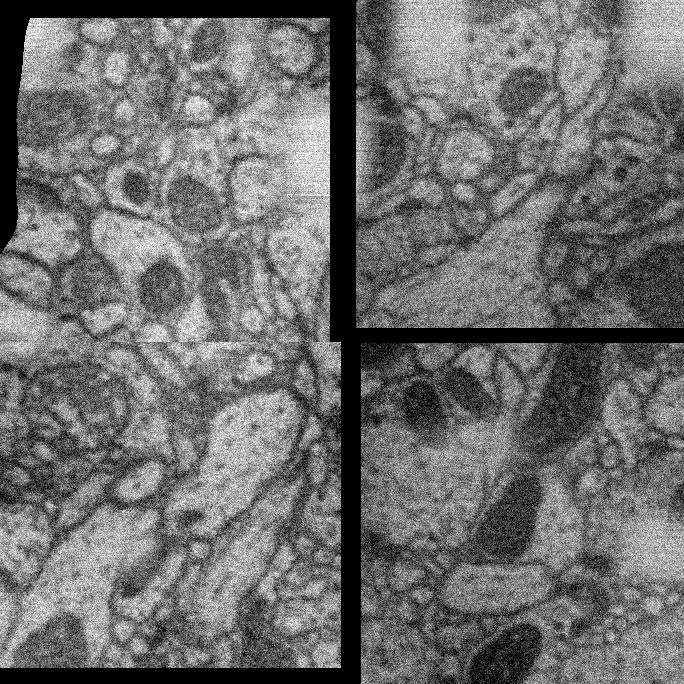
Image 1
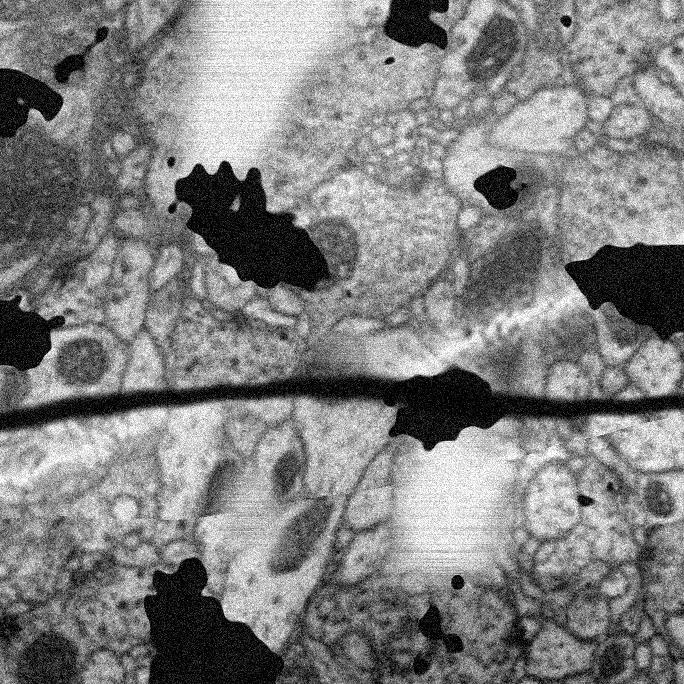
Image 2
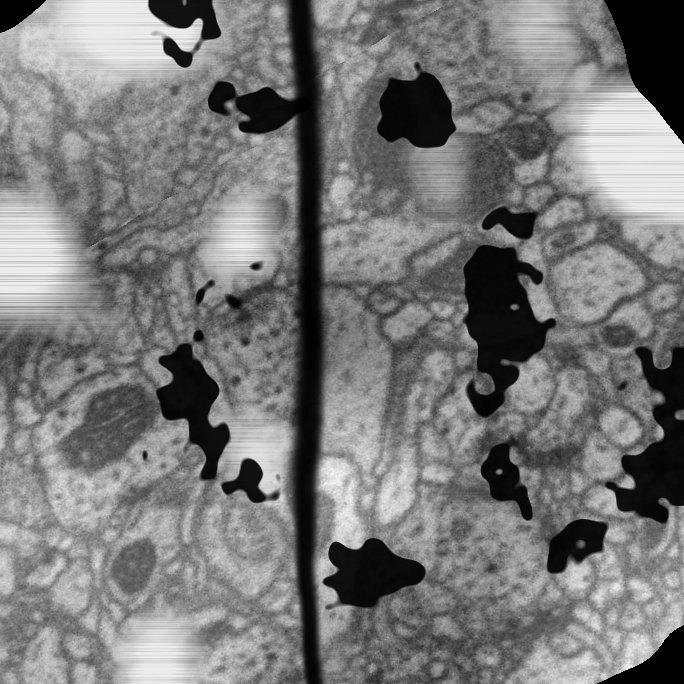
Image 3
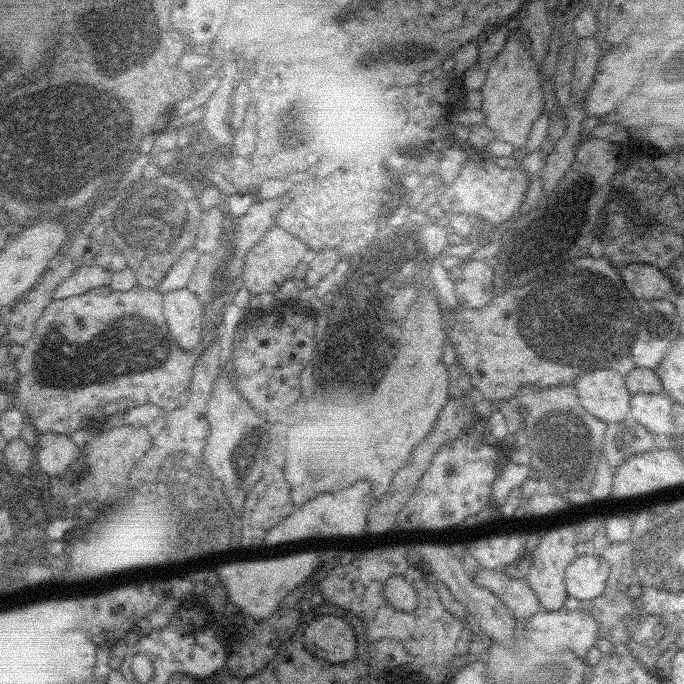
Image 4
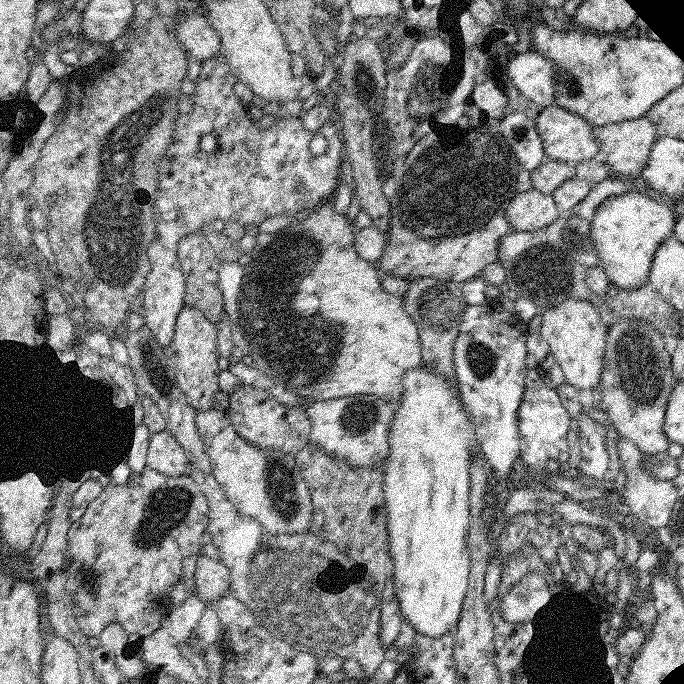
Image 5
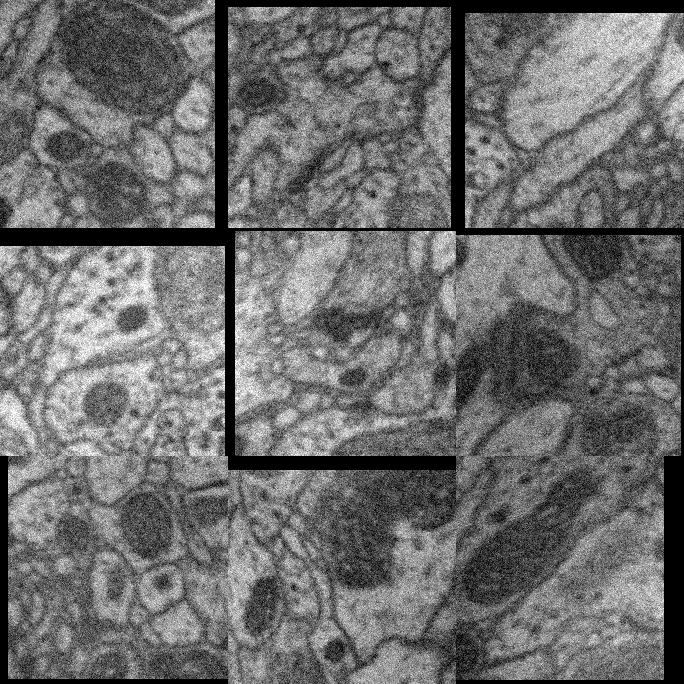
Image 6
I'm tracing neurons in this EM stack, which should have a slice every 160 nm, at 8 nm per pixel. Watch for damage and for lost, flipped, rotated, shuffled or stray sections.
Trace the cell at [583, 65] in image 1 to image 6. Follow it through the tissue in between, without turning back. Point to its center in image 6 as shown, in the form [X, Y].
[398, 52]

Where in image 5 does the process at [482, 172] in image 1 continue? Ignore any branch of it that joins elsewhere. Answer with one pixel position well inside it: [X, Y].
[193, 357]

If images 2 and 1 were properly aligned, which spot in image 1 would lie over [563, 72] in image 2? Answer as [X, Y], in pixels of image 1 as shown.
[438, 632]

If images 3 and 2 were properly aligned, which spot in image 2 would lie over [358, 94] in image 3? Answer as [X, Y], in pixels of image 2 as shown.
[507, 215]

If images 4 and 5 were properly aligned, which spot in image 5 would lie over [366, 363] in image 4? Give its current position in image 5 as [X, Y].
[329, 358]

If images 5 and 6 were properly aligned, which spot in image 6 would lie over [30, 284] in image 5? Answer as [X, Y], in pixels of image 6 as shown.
[644, 333]

